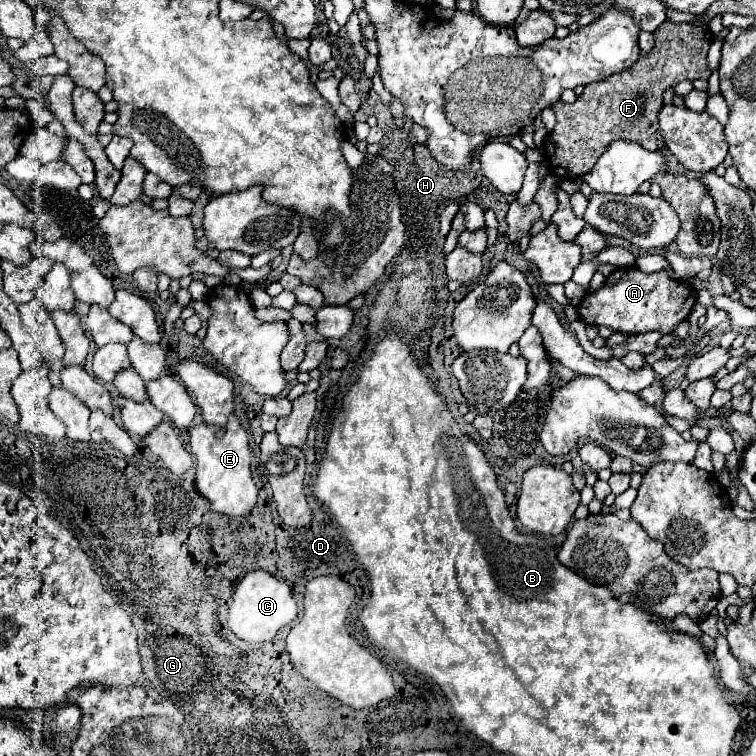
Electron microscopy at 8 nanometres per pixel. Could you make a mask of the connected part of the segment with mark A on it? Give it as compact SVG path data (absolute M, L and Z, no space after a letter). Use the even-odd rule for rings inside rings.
M628 266L614 270L600 290L586 294L578 306L578 314L586 324L604 324L622 334L644 334L652 330L672 334L676 326L690 316L694 304L696 290L688 282L674 280L666 272L646 274L634 266Z

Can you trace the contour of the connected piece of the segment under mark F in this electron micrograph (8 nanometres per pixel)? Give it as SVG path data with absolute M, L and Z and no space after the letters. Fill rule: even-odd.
M666 20L654 32L654 40L652 52L640 54L632 68L584 86L584 92L574 104L556 102L552 106L556 125L552 134L546 136L548 142L544 140L544 160L552 174L562 178L584 176L596 164L598 156L602 156L614 140L622 138L632 140L646 150L658 150L654 132L658 128L662 94L682 80L710 78L706 52L712 36L708 28L694 24L674 24ZM566 156L578 156L578 164Z

